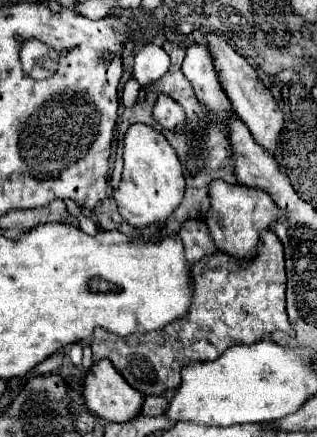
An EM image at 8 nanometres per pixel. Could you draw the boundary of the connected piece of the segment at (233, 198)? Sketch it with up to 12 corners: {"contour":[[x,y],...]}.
{"contour":[[220,179],[206,225],[218,251],[254,259],[284,215],[268,193]]}

